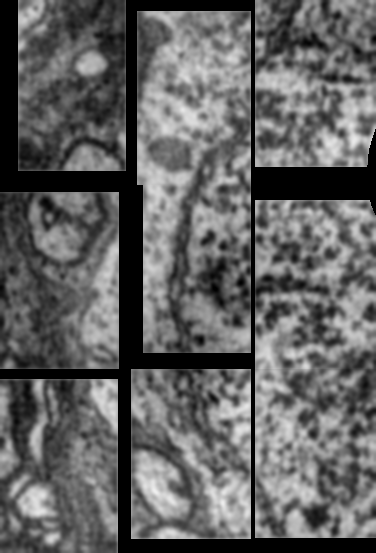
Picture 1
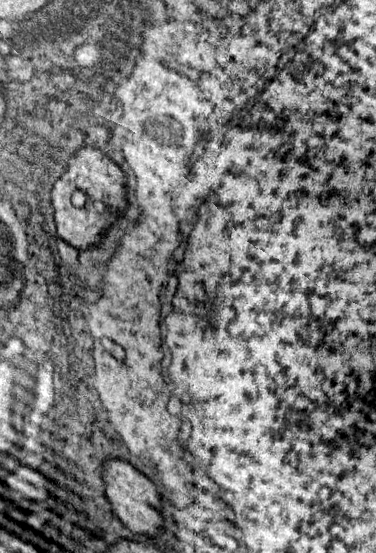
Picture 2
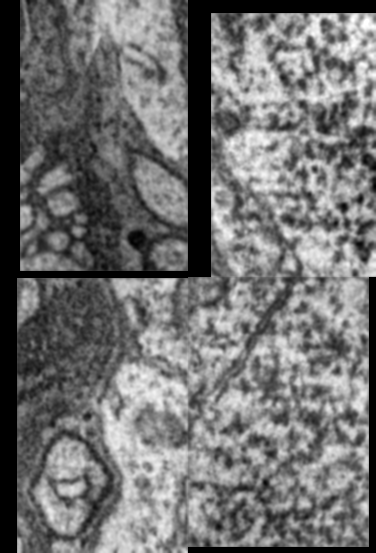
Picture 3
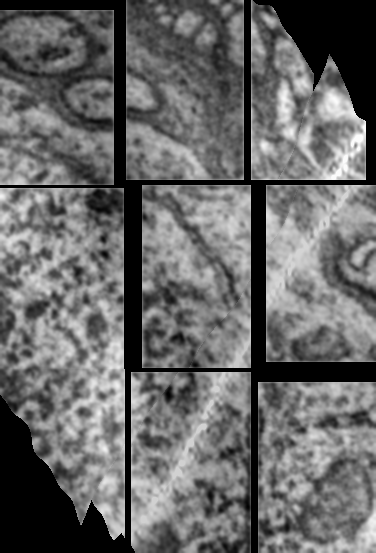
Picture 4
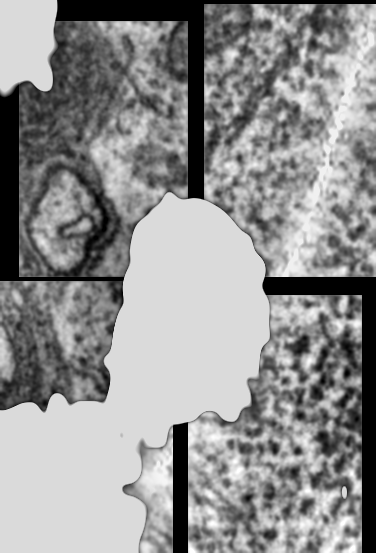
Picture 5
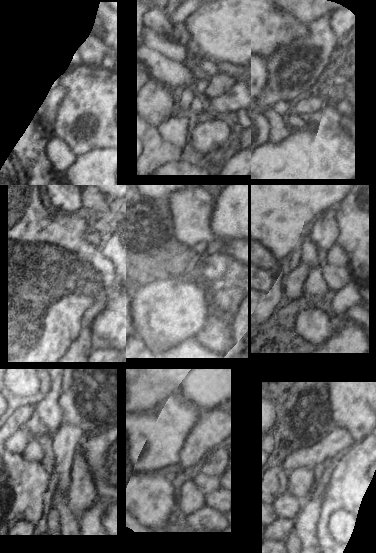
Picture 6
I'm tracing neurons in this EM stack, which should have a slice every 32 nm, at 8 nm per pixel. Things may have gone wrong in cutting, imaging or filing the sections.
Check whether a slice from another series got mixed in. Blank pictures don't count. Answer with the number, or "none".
6

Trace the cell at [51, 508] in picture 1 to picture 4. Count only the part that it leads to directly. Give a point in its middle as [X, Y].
[187, 21]

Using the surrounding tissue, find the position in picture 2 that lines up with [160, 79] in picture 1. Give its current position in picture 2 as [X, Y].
[164, 56]

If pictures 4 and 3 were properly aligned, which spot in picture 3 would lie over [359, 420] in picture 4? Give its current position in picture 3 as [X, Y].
[146, 357]

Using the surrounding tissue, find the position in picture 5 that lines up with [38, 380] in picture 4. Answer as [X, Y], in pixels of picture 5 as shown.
[367, 266]

